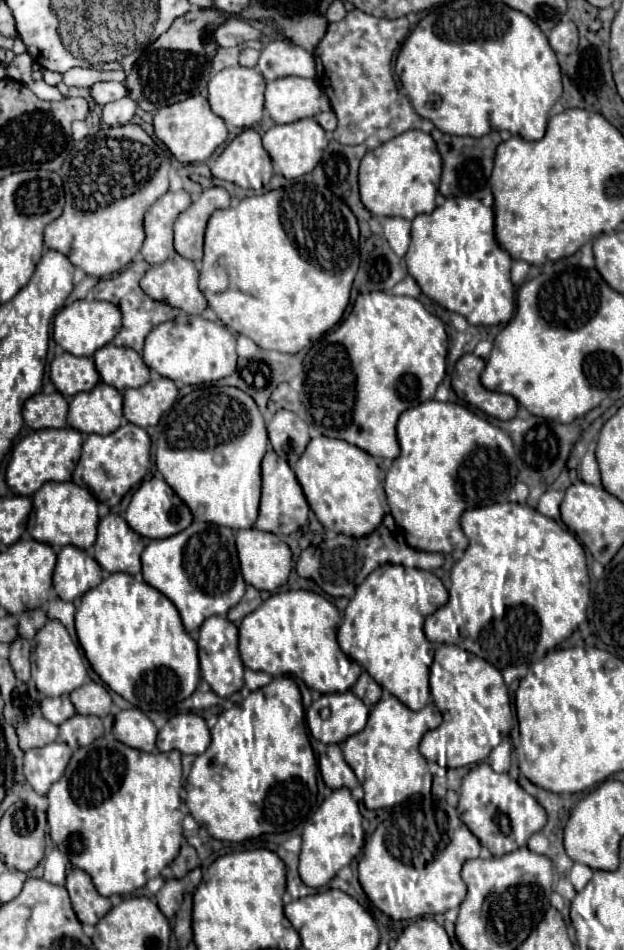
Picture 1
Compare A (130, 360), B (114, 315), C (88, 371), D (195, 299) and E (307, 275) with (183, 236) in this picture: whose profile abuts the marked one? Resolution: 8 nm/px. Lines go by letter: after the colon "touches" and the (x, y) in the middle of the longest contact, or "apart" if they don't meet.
A: apart
B: apart
C: apart
D: touches (189, 259)
E: touches (205, 230)

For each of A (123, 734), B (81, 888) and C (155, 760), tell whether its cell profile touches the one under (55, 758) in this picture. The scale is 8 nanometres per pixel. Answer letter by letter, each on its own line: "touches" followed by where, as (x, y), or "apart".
A: apart
B: apart
C: touches (62, 774)

